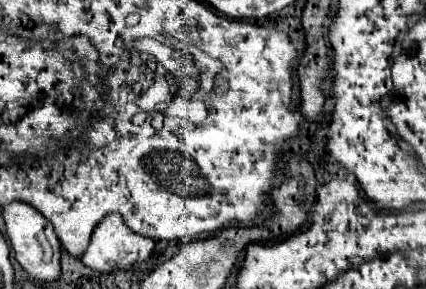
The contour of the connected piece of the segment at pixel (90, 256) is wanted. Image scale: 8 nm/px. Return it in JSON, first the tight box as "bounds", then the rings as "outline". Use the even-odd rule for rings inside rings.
{"bounds":[82,216,154,272],"outline":[[[106,216],[94,230],[88,250],[82,256],[82,262],[98,272],[116,272],[116,270],[130,270],[136,262],[146,262],[154,252],[154,242],[150,238],[144,238],[130,228],[124,226],[120,216]]]}

